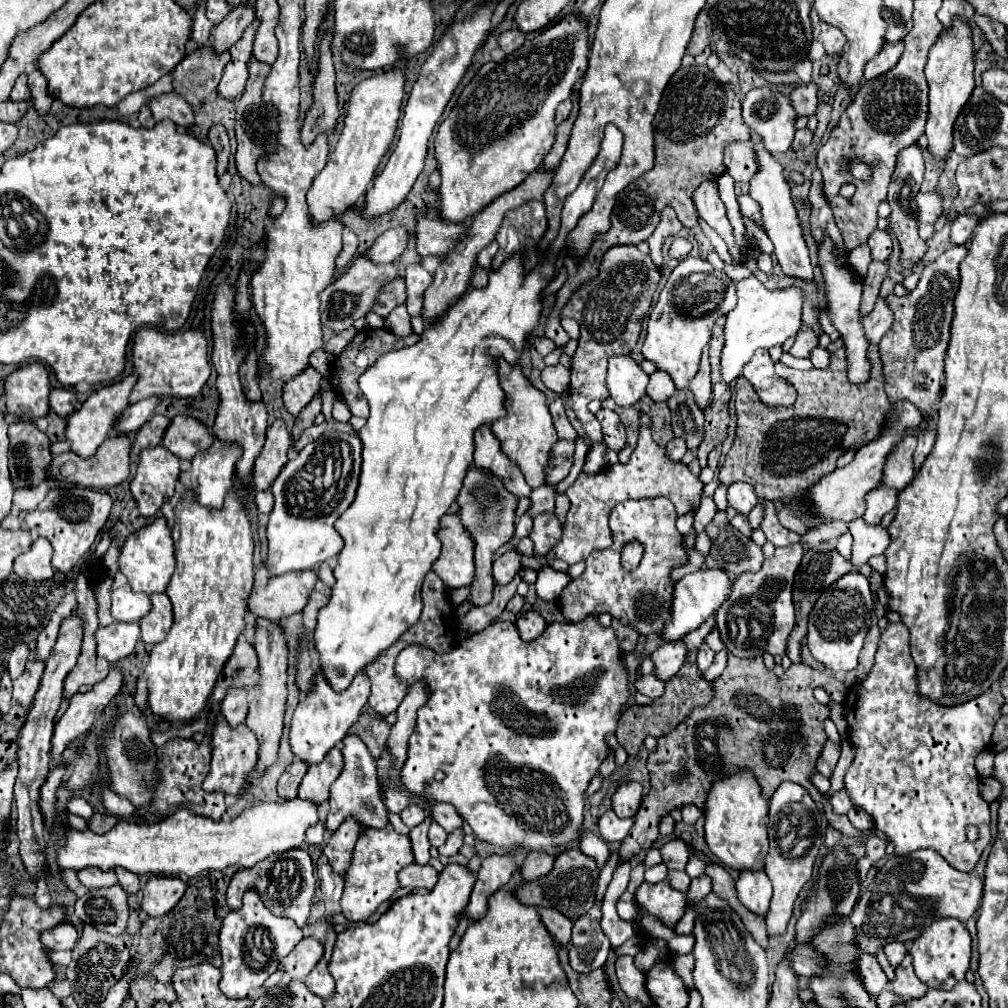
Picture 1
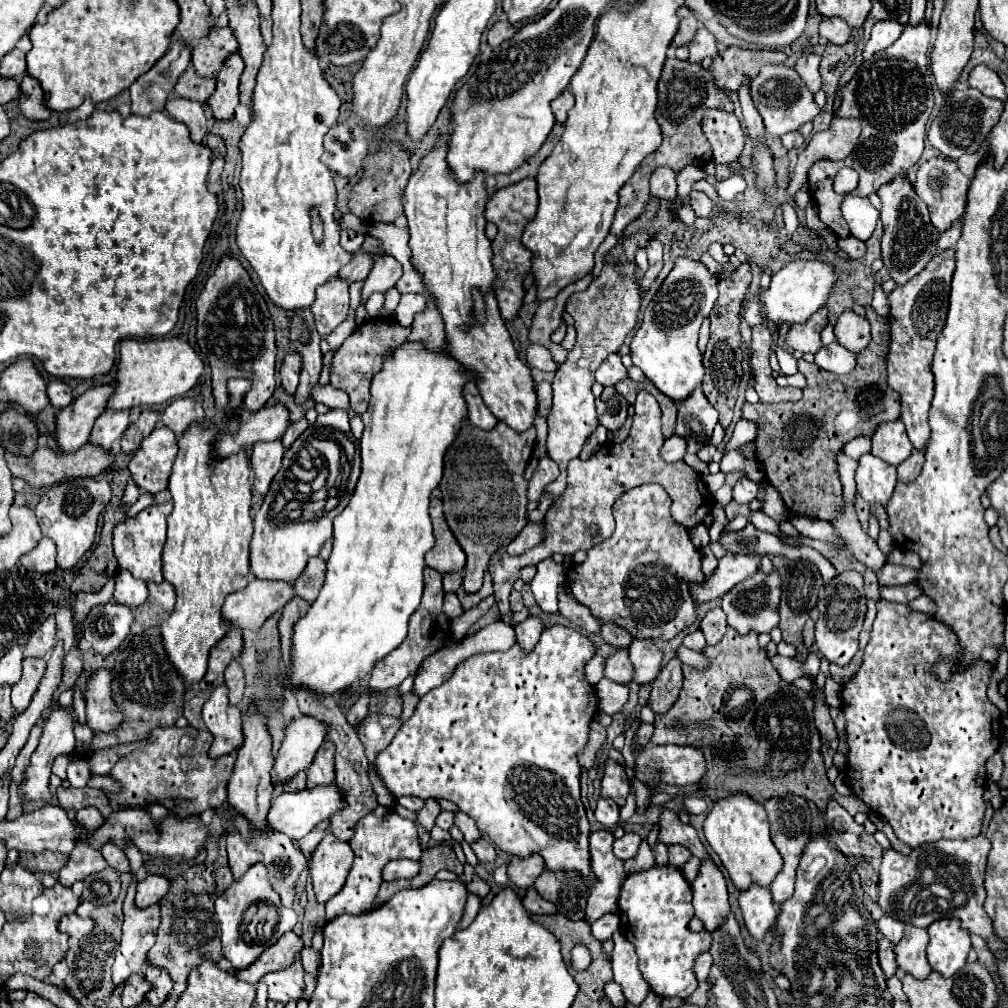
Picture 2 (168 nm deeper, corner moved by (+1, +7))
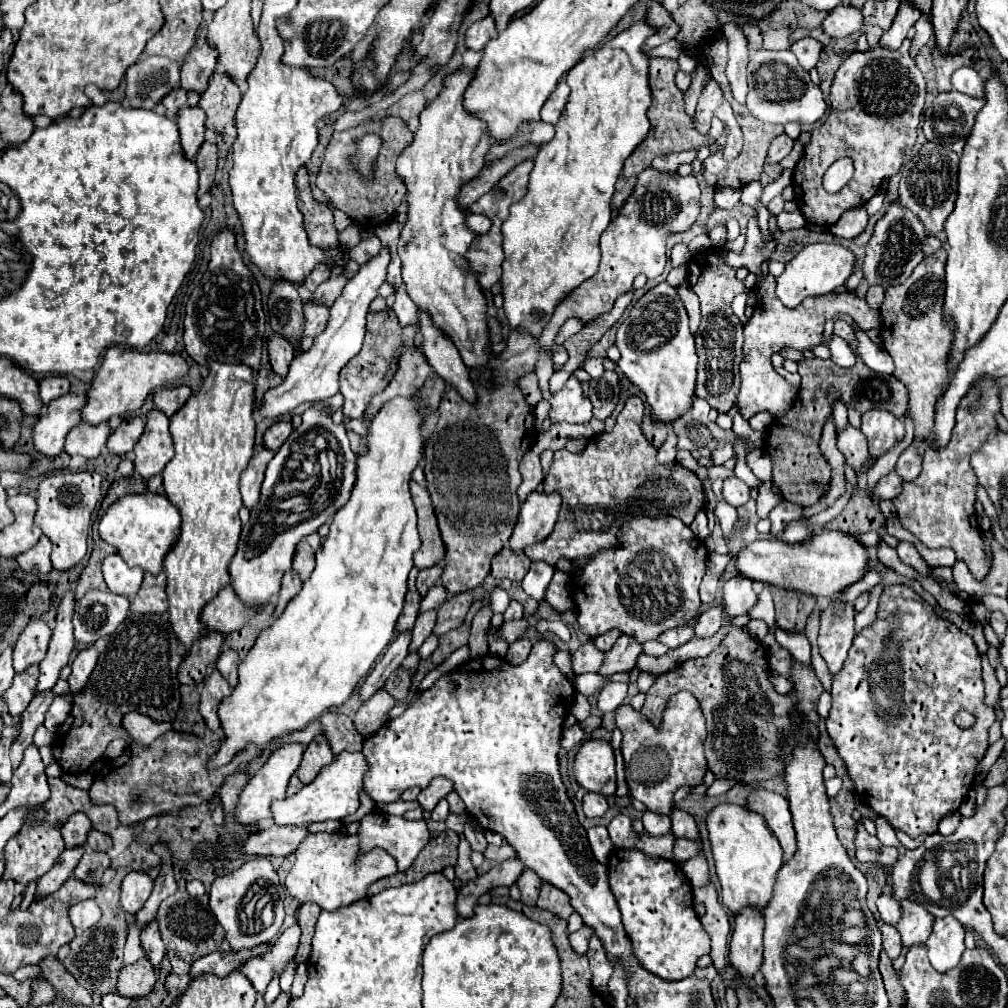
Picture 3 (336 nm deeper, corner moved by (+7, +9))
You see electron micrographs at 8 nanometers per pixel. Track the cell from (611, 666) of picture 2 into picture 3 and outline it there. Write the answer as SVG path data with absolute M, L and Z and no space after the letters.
M586 642L572 654L572 660L576 674L598 672L600 666L604 664L604 652L600 652L592 642Z

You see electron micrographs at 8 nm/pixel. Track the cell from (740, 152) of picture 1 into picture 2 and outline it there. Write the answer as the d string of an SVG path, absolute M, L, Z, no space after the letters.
M708 110L702 122L704 134L712 144L712 160L716 164L730 164L740 158L744 150L744 130L736 114L726 110Z

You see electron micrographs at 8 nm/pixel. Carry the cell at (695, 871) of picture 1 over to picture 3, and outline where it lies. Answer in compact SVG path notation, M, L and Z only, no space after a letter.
M694 856L694 858L686 860L682 864L682 872L686 874L686 878L690 880L690 884L694 888L698 888L700 884L706 884L706 880L710 880L710 876L708 876L708 864L706 864L704 856Z

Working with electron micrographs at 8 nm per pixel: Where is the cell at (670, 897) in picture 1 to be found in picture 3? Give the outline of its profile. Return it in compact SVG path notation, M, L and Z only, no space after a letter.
M612 850L608 874L638 964L666 982L678 982L692 976L696 960L710 954L710 936L704 932L694 912L692 886L680 866L672 860L646 856L642 852Z

